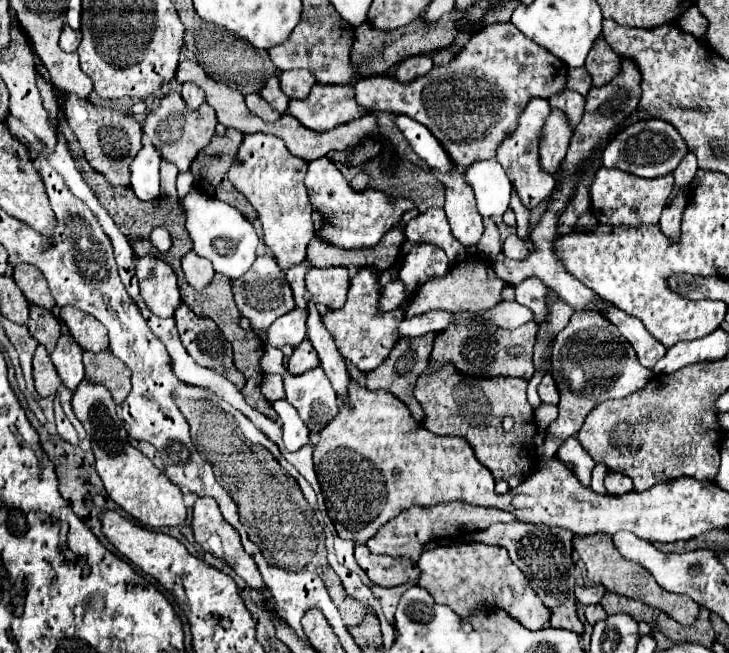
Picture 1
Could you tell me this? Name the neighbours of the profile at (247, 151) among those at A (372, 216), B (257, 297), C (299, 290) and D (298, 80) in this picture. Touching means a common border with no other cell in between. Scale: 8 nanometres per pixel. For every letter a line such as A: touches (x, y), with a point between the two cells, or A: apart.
A: touches (309, 199)
B: touches (277, 263)
C: touches (295, 266)
D: apart

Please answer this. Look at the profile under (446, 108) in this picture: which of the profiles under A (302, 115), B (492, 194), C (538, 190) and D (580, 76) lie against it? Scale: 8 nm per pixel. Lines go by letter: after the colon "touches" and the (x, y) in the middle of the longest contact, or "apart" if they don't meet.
A: touches (358, 102)
B: touches (472, 186)
C: touches (517, 122)
D: touches (566, 78)

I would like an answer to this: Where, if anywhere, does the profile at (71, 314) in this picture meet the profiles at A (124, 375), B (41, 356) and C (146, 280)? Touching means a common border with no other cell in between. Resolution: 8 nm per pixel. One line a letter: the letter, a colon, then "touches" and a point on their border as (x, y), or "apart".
A: touches (96, 353)
B: apart
C: apart

